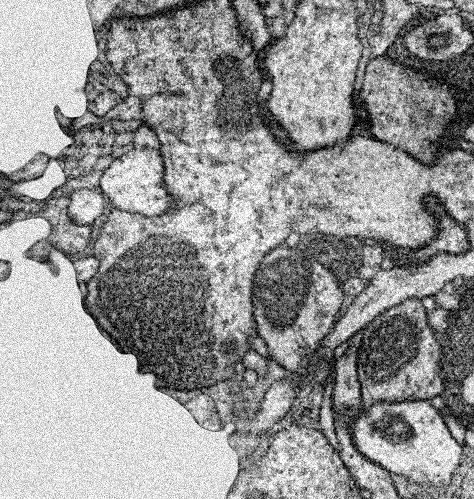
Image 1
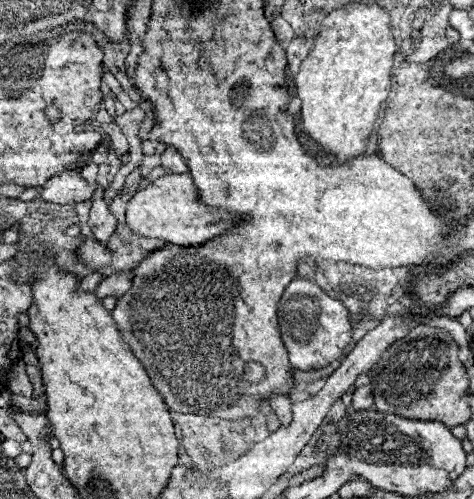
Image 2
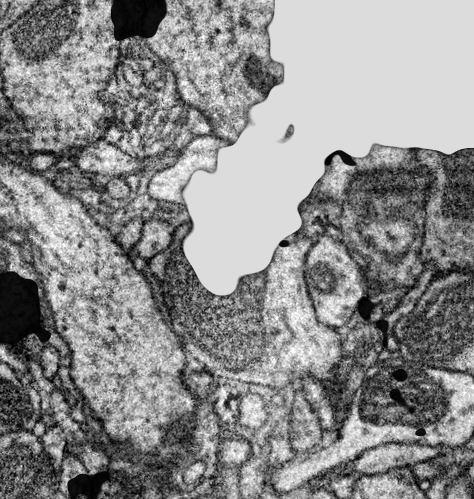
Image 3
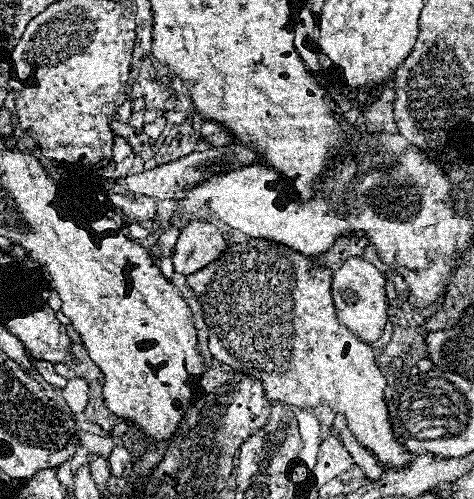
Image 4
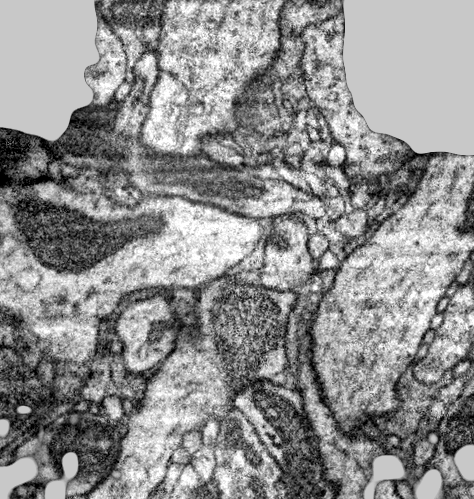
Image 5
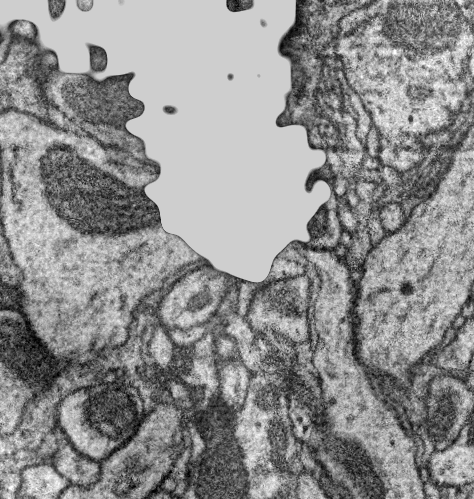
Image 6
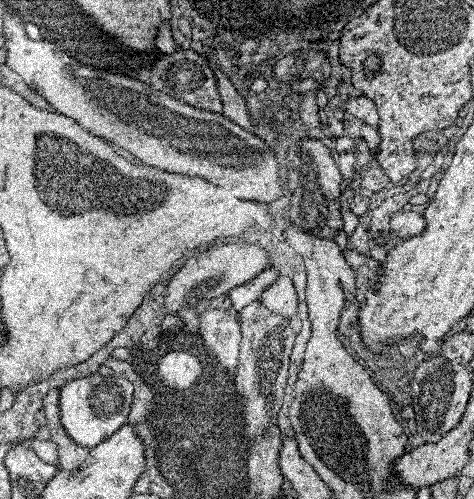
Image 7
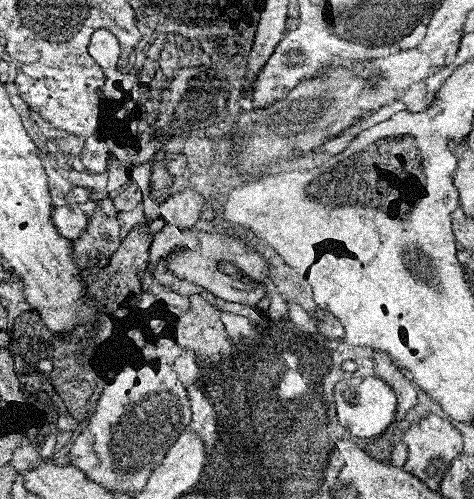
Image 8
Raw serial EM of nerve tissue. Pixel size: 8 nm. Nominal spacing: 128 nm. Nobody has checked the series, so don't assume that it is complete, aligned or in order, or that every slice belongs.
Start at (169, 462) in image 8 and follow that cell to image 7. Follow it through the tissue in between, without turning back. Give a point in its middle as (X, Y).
(314, 497)

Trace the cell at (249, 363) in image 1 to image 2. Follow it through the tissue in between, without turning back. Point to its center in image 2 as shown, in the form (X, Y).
(280, 403)

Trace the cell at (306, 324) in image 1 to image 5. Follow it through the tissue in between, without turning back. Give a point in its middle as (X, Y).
(147, 329)

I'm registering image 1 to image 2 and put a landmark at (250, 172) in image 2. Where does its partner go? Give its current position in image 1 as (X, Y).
(227, 143)

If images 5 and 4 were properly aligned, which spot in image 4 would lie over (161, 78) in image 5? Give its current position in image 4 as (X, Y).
(286, 40)

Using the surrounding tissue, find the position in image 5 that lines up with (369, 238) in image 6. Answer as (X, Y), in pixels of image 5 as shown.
(335, 251)

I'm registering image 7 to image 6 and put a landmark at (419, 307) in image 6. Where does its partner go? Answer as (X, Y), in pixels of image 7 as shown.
(427, 314)

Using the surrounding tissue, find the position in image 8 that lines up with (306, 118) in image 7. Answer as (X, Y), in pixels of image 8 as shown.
(168, 103)

